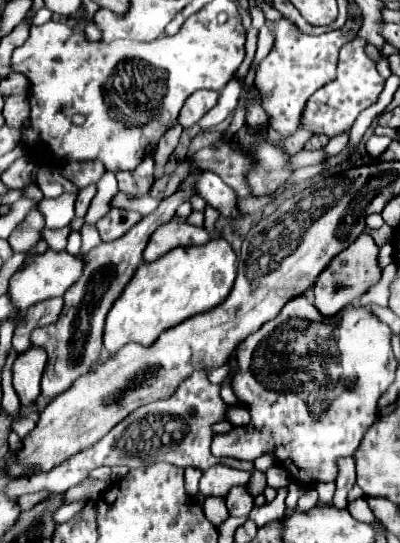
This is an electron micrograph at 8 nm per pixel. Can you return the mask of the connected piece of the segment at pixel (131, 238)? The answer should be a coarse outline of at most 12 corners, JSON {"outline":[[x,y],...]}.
{"outline":[[190,187],[88,253],[64,315],[30,333],[48,353],[42,397],[100,357],[106,315],[142,265],[150,235]]}

